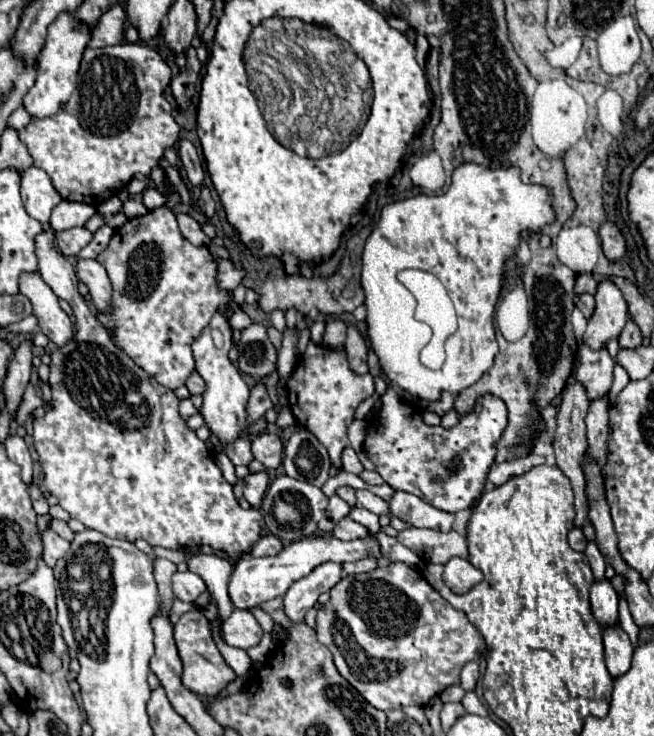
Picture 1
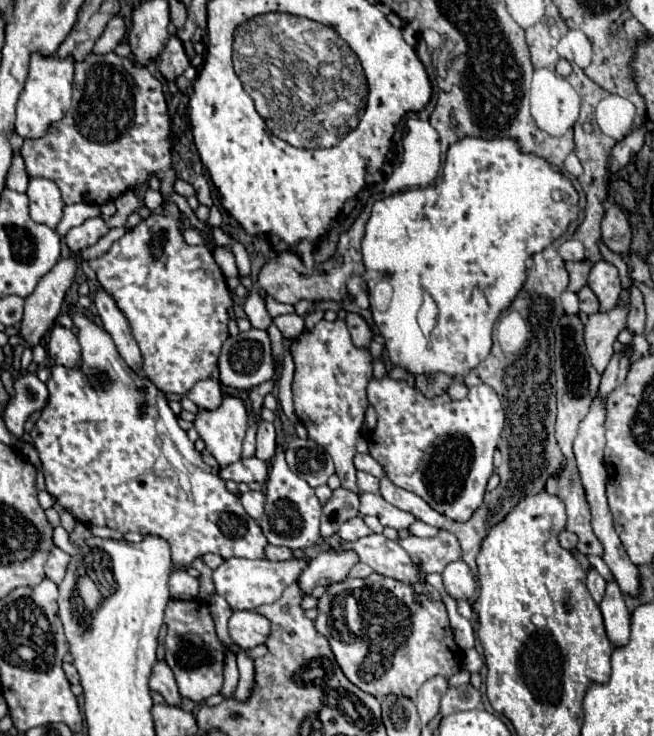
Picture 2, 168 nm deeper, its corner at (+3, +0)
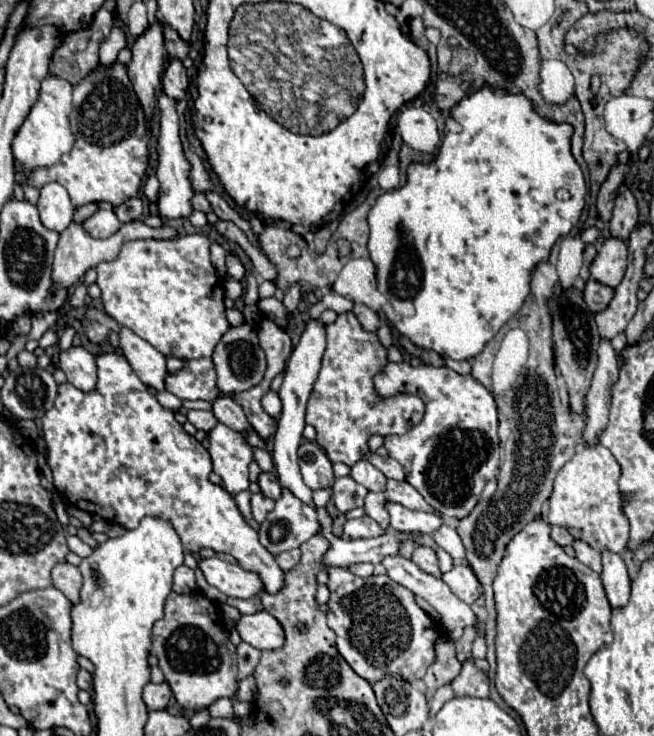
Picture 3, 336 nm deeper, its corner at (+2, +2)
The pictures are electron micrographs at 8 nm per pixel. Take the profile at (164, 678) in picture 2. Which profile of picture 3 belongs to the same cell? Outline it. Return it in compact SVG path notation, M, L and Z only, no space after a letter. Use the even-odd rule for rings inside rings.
M147 683L145 689L143 689L143 703L147 705L149 711L167 709L167 703L169 703L169 685L167 683L161 683L161 685Z

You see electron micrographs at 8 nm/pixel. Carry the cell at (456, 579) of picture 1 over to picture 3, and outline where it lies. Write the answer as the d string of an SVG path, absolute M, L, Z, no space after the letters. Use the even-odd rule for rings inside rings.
M457 563L451 571L443 573L443 581L449 585L449 589L465 603L473 603L475 599L479 599L481 591L479 591L479 581L475 577L475 573L463 565L463 563Z

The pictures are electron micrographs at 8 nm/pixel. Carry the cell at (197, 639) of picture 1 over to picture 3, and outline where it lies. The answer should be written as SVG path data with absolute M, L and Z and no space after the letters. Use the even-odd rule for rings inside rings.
M171 591L171 595L165 601L165 615L161 621L157 621L151 629L151 655L157 657L157 665L165 675L165 681L169 683L173 697L183 709L193 709L199 711L203 707L209 707L221 697L233 697L237 693L237 663L231 653L229 637L221 625L221 615L217 605L207 599L203 593L189 593L189 595L179 595Z

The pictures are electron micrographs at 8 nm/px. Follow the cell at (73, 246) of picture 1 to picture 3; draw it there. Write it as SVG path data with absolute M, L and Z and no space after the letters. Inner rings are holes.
M99 209L93 217L85 219L83 227L89 235L93 237L111 237L113 233L117 233L121 229L121 221L117 219L117 215L113 211L103 211Z

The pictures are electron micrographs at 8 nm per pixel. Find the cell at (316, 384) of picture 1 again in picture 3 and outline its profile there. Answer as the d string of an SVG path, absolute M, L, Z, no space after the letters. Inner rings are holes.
M353 311L341 313L335 323L327 325L327 349L319 377L313 385L307 401L305 423L317 431L317 443L325 447L329 459L345 465L355 465L365 457L367 439L371 435L405 433L423 419L423 401L411 393L399 393L399 397L379 397L375 393L373 377L387 365L387 349L379 343L377 333L367 333Z

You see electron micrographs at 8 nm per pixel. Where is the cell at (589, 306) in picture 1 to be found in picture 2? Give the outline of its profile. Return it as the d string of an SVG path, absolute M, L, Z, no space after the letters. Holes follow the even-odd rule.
M582 287L578 291L578 297L580 297L580 311L586 313L586 315L594 315L598 313L600 305L598 305L598 297L592 293L590 287Z

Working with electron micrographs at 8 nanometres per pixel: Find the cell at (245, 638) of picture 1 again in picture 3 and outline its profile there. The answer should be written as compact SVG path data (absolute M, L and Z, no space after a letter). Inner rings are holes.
M259 611L255 615L243 615L237 623L237 631L241 639L257 649L279 649L285 641L285 633L281 623L267 611Z

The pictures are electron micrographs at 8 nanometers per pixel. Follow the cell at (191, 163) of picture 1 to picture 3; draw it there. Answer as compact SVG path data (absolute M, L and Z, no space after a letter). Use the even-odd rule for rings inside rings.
M209 191L209 193L207 193L207 199L209 199L209 203L213 205L213 211L215 211L215 215L217 215L219 219L223 219L223 221L233 221L233 223L247 235L247 239L249 239L255 247L259 247L259 241L257 241L257 237L253 235L251 223L249 223L247 219L243 219L243 217L241 217L223 197L219 197L217 193Z

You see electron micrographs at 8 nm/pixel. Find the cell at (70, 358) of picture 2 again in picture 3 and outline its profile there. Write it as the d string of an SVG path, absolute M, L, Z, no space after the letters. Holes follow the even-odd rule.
M71 347L69 351L61 351L59 355L61 371L67 375L67 381L81 391L93 393L97 385L97 365L95 357L89 355L83 347Z

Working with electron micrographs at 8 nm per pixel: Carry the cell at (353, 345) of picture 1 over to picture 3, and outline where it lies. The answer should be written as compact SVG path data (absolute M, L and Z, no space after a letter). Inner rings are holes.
M355 305L353 307L353 313L357 315L357 319L359 319L359 323L367 329L367 331L377 331L379 329L379 315L373 311L373 309L369 309L367 305Z

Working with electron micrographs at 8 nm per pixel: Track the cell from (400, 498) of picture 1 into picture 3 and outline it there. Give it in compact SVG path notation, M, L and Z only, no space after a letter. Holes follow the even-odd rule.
M387 481L387 489L385 489L385 497L387 501L399 503L407 509L415 509L415 511L433 511L431 505L419 495L419 491L415 487L411 487L407 481Z

